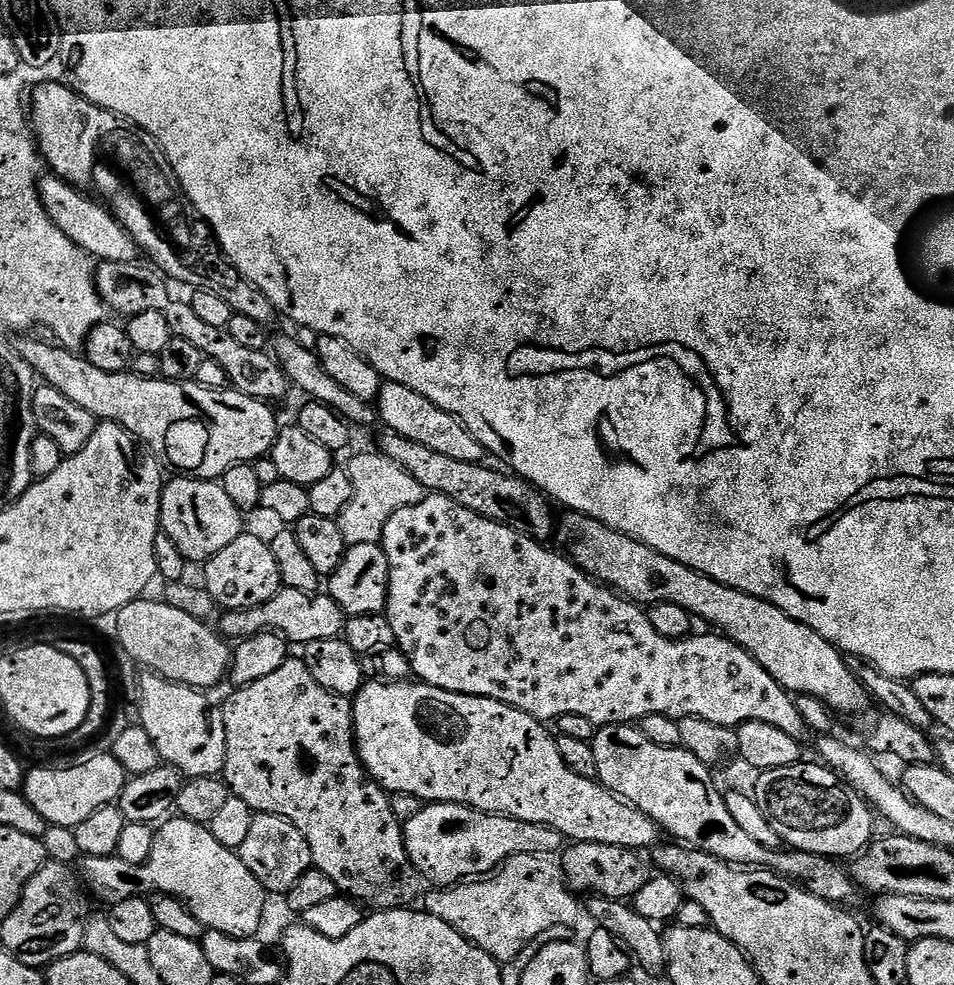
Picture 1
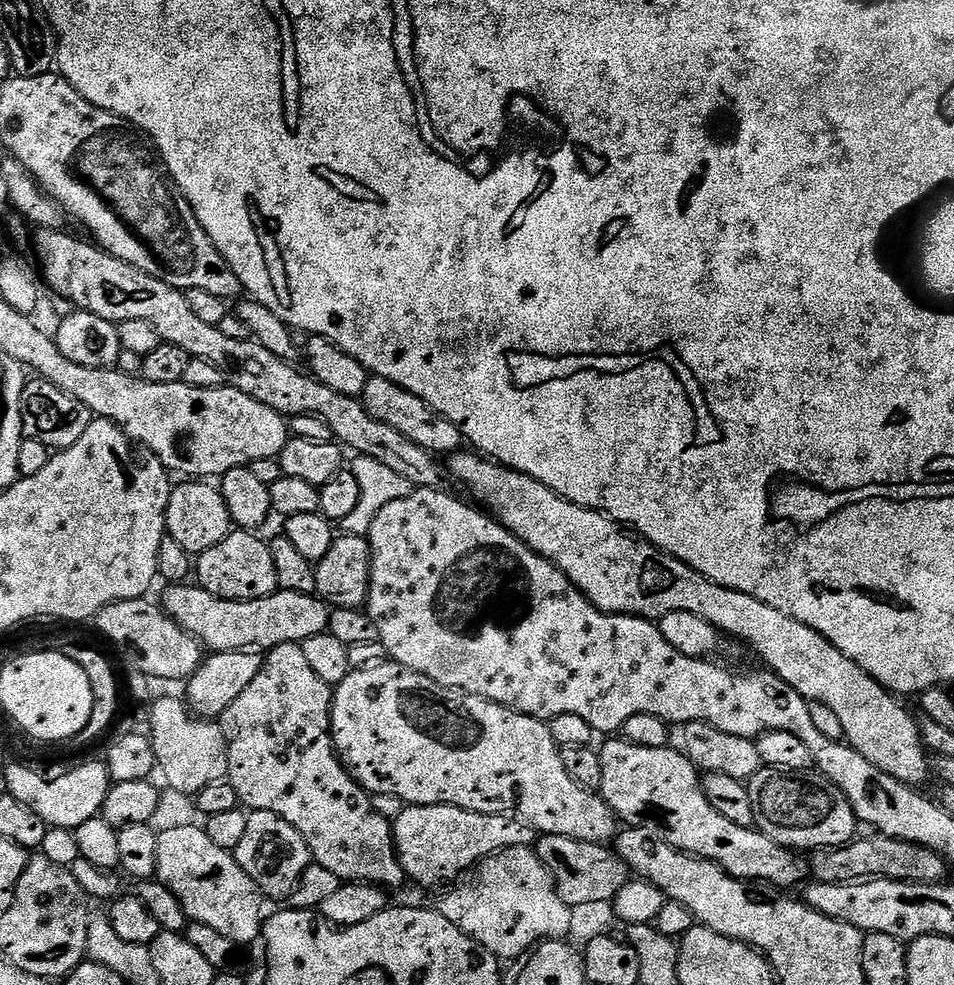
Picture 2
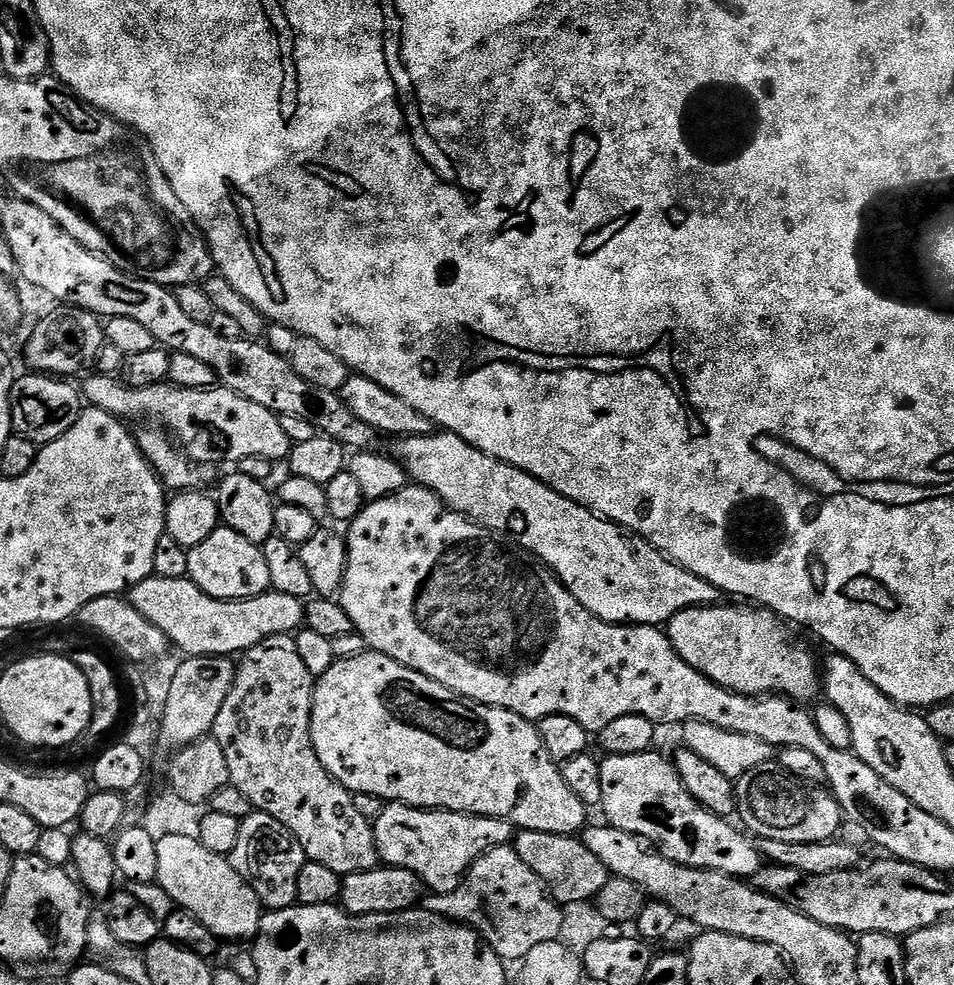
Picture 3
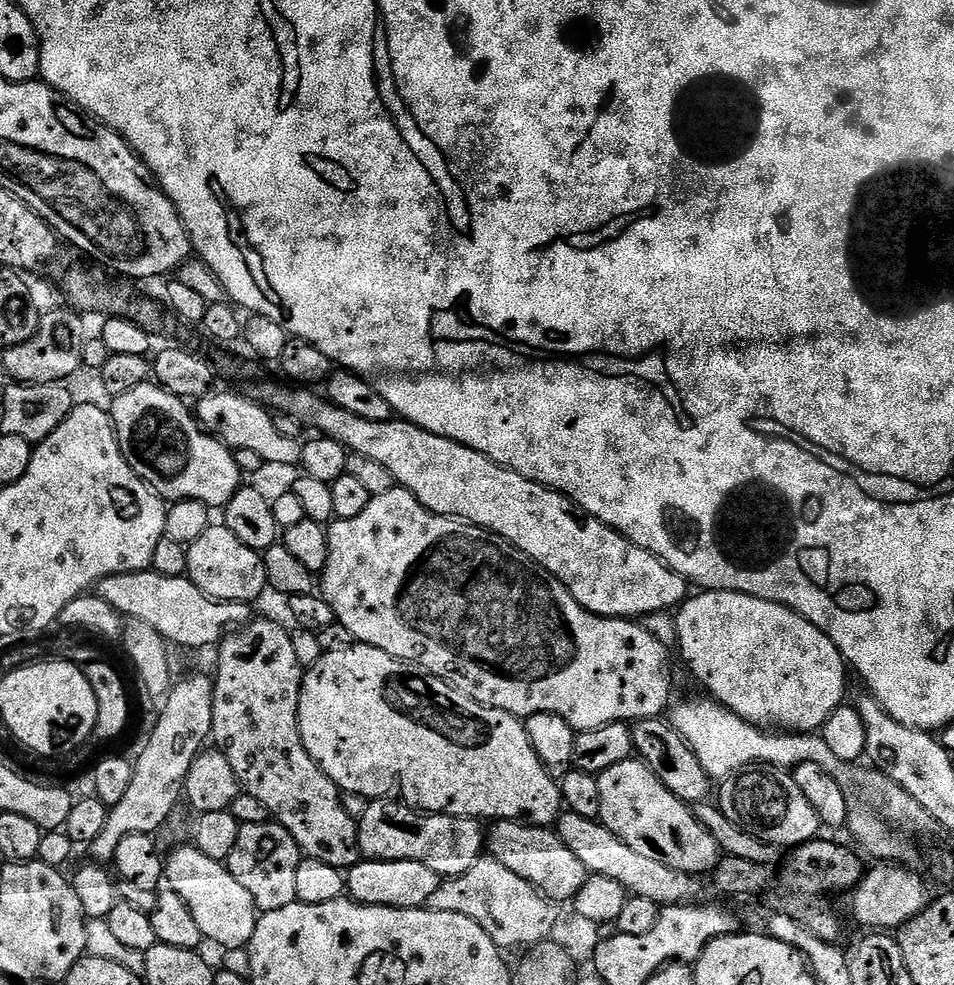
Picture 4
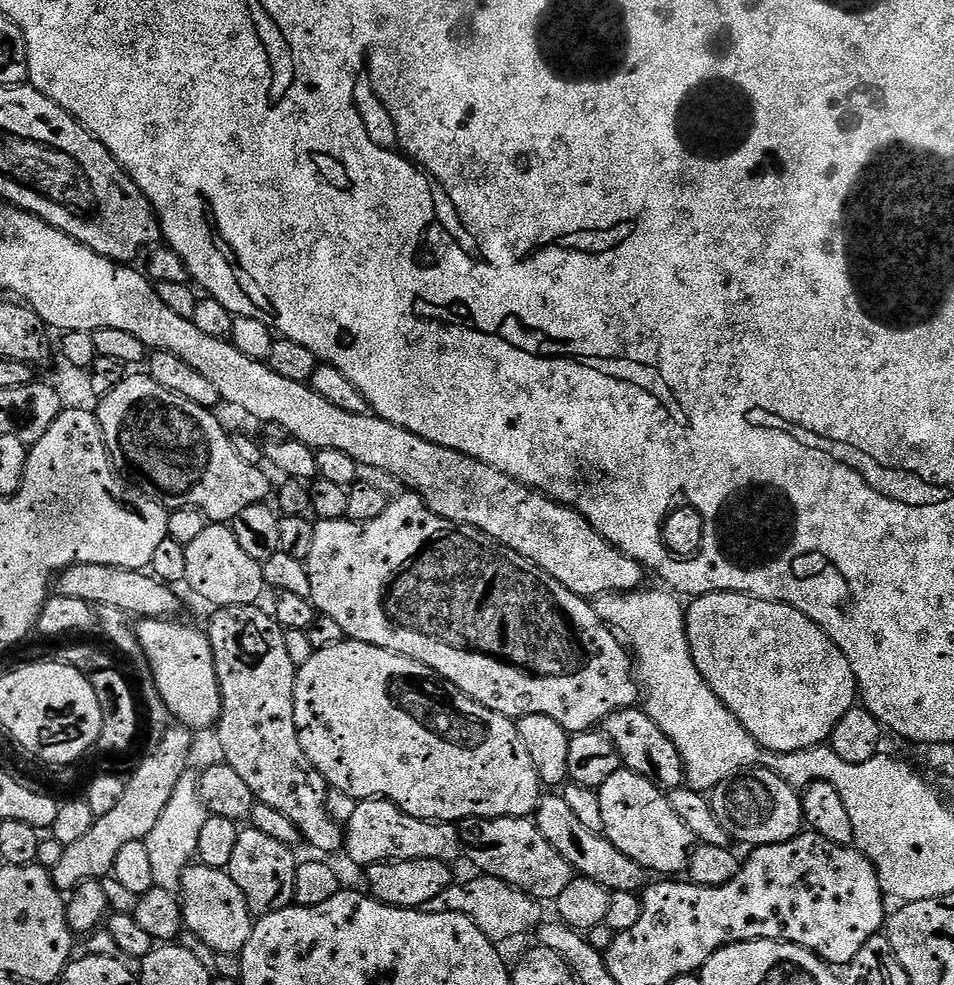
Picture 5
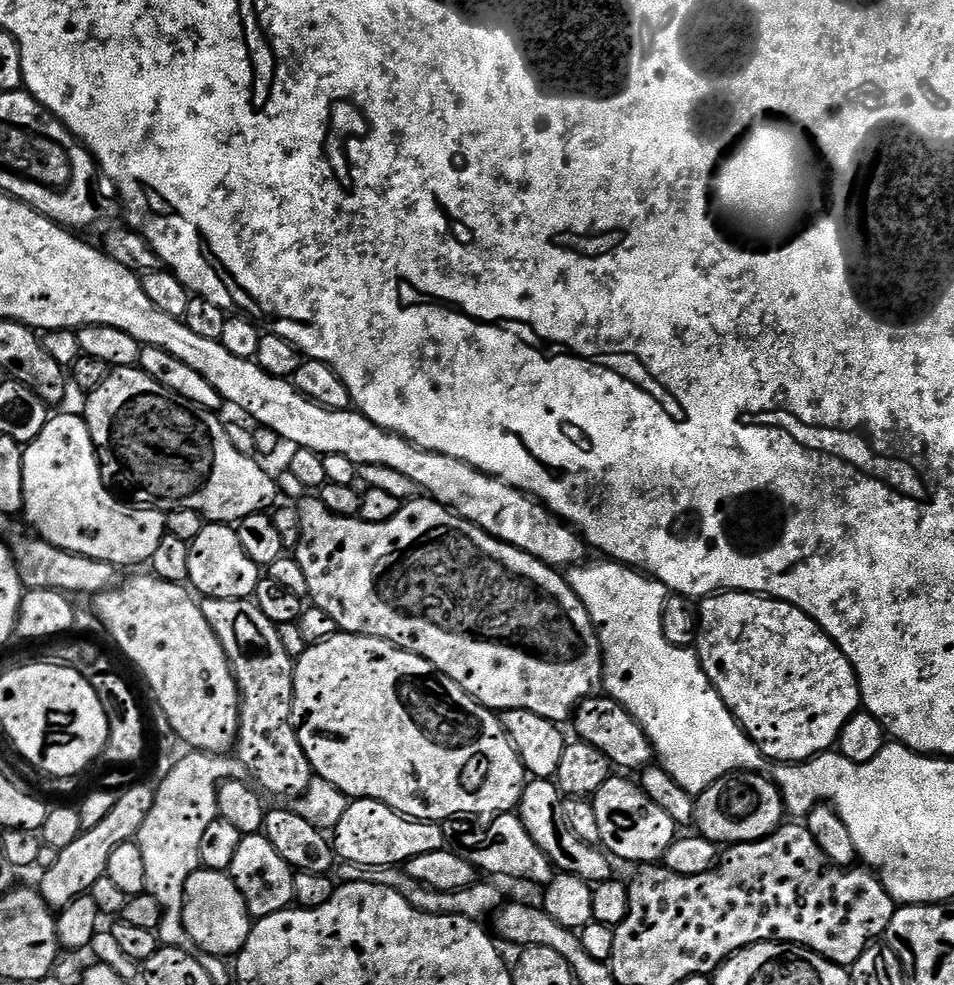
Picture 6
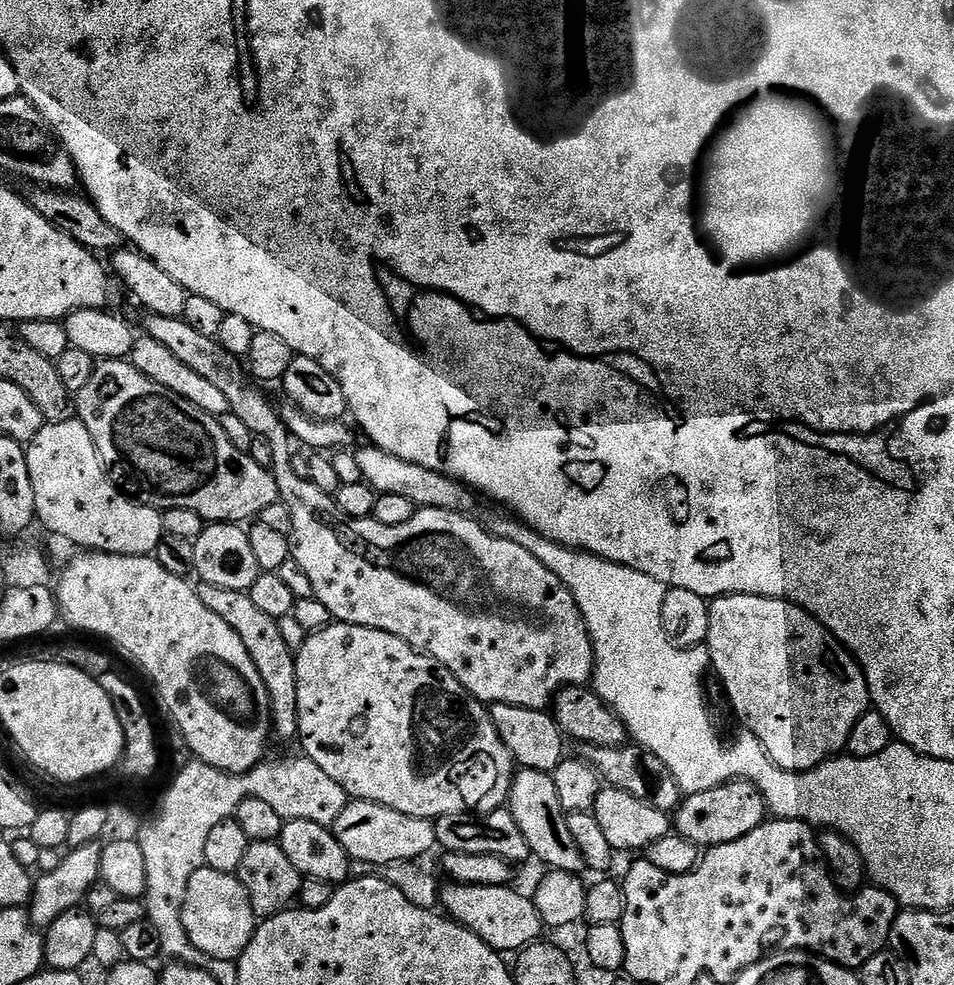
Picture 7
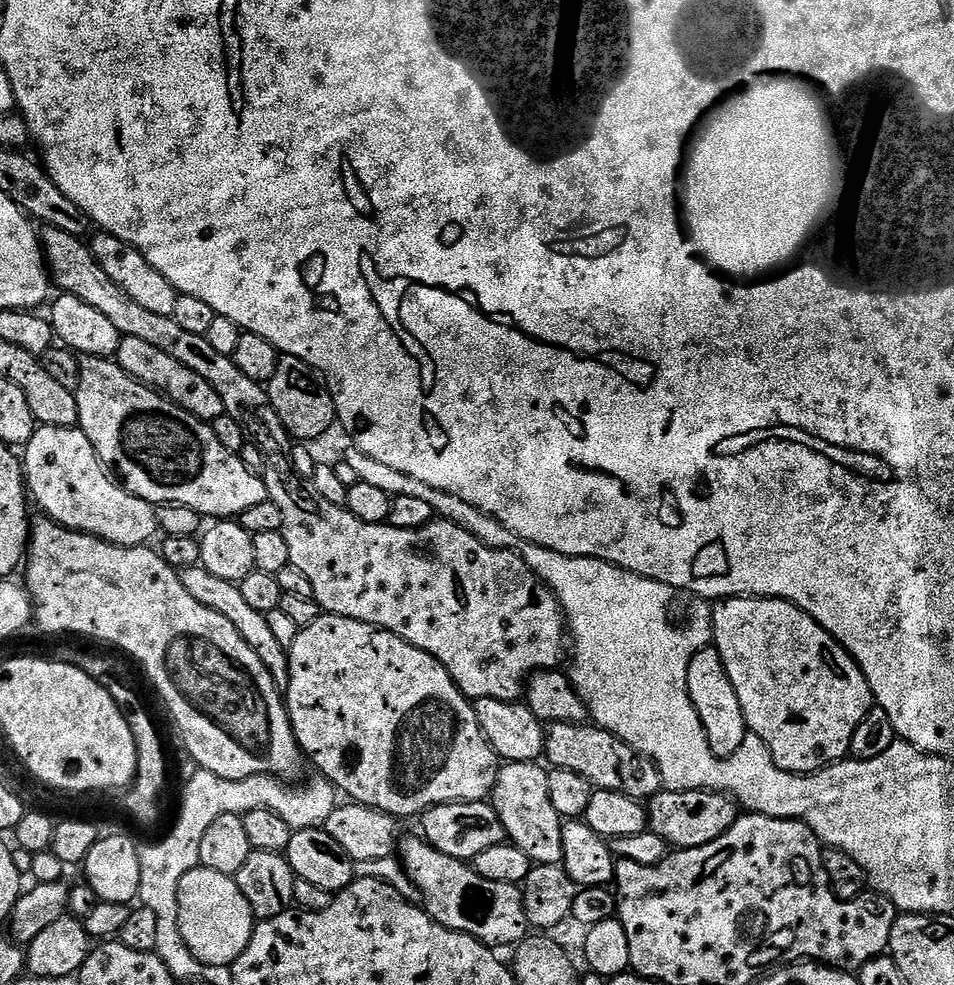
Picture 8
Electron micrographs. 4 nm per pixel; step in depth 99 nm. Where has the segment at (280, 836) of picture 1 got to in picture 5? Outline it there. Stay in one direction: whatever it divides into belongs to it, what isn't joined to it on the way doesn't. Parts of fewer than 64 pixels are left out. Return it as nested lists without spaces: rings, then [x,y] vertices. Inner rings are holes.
[[[248,826],[238,834],[234,855],[227,866],[228,877],[242,890],[248,909],[257,917],[269,916],[283,908],[293,907],[294,874],[298,863],[297,853],[275,838],[262,834],[262,830]]]

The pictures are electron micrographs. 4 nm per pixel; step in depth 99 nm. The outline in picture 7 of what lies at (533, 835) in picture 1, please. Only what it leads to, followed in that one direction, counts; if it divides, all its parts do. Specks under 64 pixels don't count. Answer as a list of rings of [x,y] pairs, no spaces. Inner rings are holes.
[[[353,799],[349,802],[334,825],[334,831],[348,855],[361,865],[419,861],[420,856],[437,847],[436,826],[433,821],[414,818],[410,814],[398,814],[398,810],[369,800]]]

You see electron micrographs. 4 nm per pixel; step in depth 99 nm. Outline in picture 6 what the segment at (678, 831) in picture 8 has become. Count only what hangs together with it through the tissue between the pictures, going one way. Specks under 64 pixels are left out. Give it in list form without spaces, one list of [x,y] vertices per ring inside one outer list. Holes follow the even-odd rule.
[[[732,772],[714,782],[705,792],[695,797],[696,809],[692,815],[694,828],[699,835],[718,846],[731,846],[734,844],[749,844],[755,840],[766,838],[775,832],[786,820],[786,809],[780,788],[767,776],[759,772]]]

